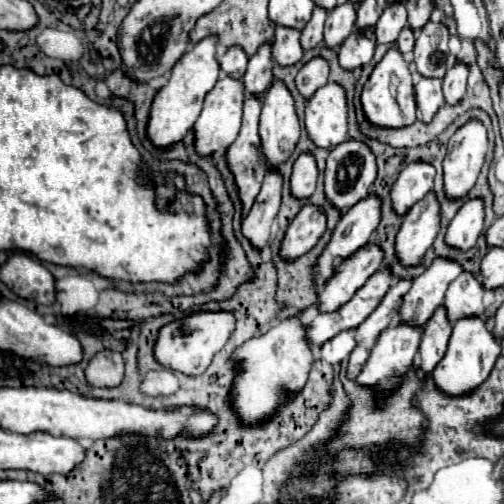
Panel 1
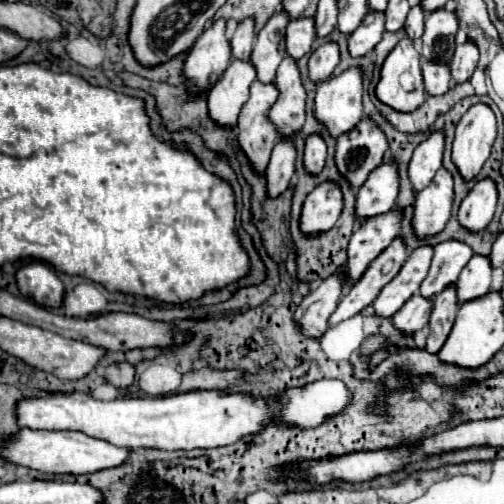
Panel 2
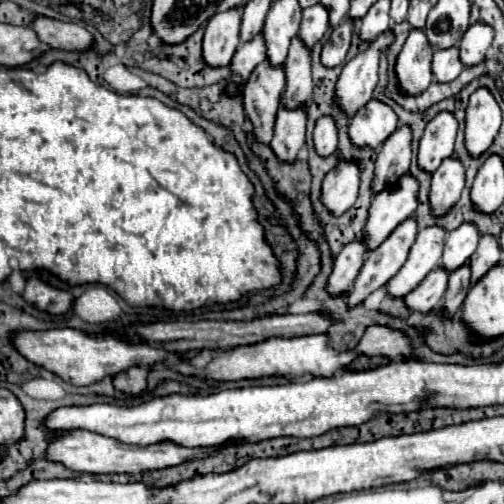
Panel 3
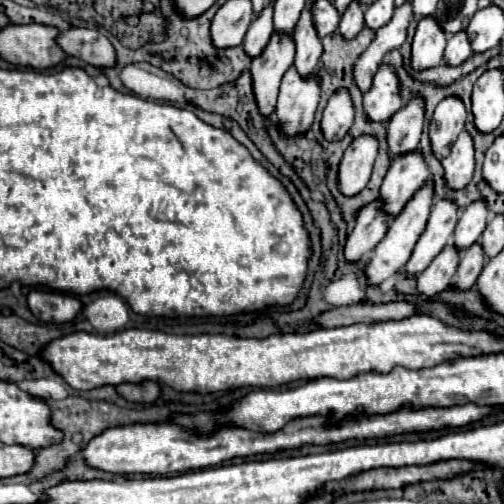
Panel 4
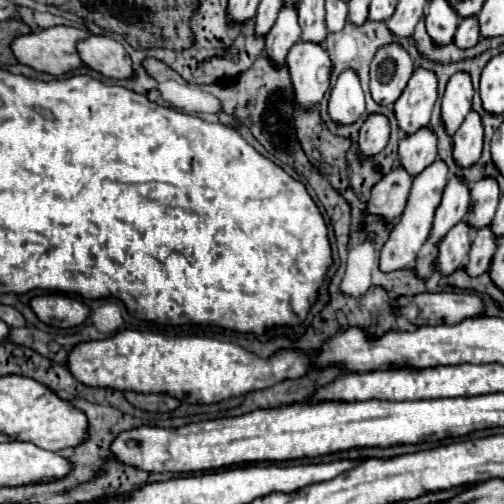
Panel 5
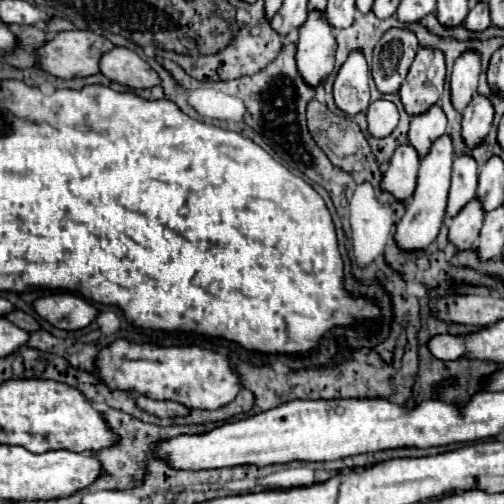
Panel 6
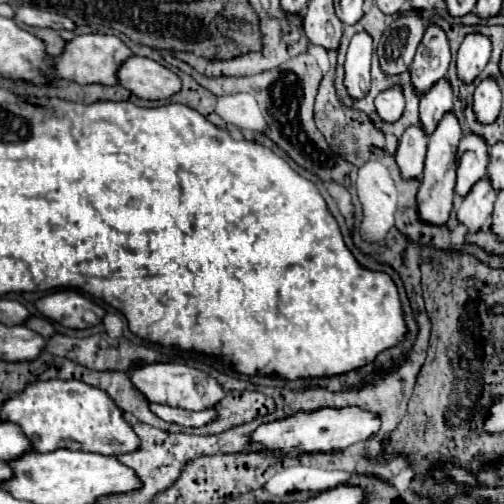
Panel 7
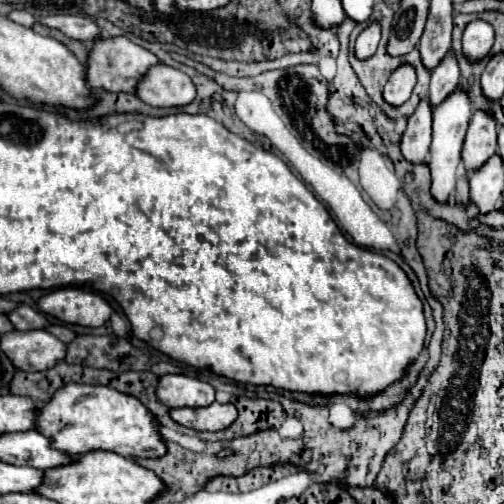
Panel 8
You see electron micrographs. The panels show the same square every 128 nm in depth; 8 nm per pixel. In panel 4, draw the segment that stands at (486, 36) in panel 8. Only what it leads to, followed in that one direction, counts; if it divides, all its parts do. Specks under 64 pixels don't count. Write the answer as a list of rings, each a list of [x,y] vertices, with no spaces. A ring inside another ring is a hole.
[[[448,96],[436,106],[430,122],[430,140],[432,150],[440,160],[448,156],[452,144],[456,142],[456,136],[464,130],[464,122],[466,106],[458,96]]]

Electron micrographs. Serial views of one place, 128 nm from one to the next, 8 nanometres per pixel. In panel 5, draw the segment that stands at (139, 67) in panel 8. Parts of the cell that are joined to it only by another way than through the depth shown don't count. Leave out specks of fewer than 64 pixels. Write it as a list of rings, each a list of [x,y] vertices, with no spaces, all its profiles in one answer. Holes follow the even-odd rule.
[[[54,26],[54,28],[48,28],[48,30],[42,30],[42,32],[32,32],[28,36],[20,36],[14,40],[12,44],[12,50],[18,58],[20,64],[26,64],[38,72],[46,72],[46,74],[52,74],[52,76],[62,76],[74,68],[80,68],[84,62],[80,60],[78,56],[78,50],[76,50],[76,44],[86,40],[90,36],[90,32],[86,30],[80,30],[80,28],[68,28],[68,26]]]

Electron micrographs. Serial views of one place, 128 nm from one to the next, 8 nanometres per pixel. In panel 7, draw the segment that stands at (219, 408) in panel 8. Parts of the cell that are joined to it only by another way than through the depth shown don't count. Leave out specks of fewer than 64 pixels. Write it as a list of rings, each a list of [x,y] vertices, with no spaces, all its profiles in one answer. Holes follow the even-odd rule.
[[[152,404],[152,412],[158,418],[166,420],[166,422],[174,422],[174,424],[188,426],[188,428],[200,428],[200,426],[206,426],[206,424],[210,424],[210,422],[214,422],[218,418],[216,408],[192,412],[192,410],[182,410],[182,408],[162,406],[162,404]]]

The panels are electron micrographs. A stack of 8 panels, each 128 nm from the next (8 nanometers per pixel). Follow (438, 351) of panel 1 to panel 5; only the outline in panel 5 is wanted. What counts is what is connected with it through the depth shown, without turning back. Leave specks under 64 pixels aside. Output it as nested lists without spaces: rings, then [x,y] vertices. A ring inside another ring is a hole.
[[[490,226],[478,228],[472,232],[472,248],[470,248],[470,260],[466,264],[466,270],[470,276],[480,276],[490,268],[490,262],[494,258],[498,240]]]

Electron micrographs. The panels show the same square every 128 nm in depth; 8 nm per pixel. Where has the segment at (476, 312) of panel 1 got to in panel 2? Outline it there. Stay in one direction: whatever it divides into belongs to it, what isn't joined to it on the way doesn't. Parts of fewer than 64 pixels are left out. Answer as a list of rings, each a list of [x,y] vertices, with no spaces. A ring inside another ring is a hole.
[[[474,254],[470,262],[460,272],[460,278],[456,282],[458,286],[458,300],[474,300],[476,296],[484,296],[490,290],[492,282],[492,264],[490,256]]]

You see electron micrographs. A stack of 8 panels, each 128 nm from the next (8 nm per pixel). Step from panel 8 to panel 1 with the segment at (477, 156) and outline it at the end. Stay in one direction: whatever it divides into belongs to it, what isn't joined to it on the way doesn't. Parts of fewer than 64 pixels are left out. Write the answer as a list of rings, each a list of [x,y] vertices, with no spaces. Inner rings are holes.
[[[400,280],[392,284],[386,296],[382,298],[382,302],[376,306],[376,310],[358,326],[358,346],[354,348],[348,362],[348,378],[356,378],[360,374],[360,368],[368,360],[372,344],[376,344],[376,336],[380,336],[380,332],[398,318],[402,298],[410,290],[410,286],[412,280]]]

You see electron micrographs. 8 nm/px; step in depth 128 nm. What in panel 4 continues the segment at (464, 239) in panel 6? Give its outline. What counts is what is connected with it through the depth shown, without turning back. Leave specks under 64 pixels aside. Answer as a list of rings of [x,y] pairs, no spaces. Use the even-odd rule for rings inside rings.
[[[446,246],[430,266],[418,274],[418,292],[432,298],[454,284],[454,276],[460,264],[460,250],[456,246]]]

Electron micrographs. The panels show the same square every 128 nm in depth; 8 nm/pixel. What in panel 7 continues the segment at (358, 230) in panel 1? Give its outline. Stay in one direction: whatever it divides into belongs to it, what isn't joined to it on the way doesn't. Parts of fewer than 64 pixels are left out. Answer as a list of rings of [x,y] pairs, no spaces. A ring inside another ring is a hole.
[[[428,24],[426,34],[418,46],[414,62],[410,66],[412,84],[420,94],[428,92],[432,84],[446,76],[450,64],[450,46],[444,30],[438,24]]]

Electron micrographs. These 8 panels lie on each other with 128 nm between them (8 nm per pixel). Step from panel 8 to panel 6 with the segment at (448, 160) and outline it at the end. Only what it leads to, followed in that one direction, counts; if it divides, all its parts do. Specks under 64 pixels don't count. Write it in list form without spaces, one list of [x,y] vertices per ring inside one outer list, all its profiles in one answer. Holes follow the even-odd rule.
[[[448,134],[434,140],[432,148],[426,156],[420,158],[420,172],[418,172],[418,186],[412,194],[412,198],[406,204],[406,214],[398,224],[396,230],[396,242],[402,250],[428,250],[446,216],[446,200],[448,200],[448,188],[450,188],[450,172],[452,172],[452,158],[454,158],[454,146],[452,138]]]

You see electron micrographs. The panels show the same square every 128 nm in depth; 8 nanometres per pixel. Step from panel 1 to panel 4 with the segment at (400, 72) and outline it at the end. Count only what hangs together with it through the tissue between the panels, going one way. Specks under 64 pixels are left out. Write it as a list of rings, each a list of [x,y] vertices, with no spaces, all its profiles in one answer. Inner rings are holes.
[[[424,16],[418,22],[412,42],[412,66],[416,70],[432,68],[442,62],[448,38],[434,16]]]

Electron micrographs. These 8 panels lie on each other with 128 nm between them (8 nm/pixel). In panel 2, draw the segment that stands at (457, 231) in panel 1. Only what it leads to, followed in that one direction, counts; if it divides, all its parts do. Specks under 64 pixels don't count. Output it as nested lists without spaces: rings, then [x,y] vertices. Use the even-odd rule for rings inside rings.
[[[492,178],[478,180],[468,196],[462,200],[458,220],[464,228],[486,228],[496,212],[498,188]]]

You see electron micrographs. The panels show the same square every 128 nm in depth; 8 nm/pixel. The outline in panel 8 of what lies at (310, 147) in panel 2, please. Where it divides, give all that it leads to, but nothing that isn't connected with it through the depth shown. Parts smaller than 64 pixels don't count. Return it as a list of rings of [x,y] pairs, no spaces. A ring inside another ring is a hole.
[[[372,22],[360,36],[358,36],[358,40],[356,40],[356,56],[360,58],[360,60],[364,60],[364,58],[368,58],[368,56],[372,56],[374,52],[376,52],[376,46],[378,46],[378,42],[380,42],[380,24],[378,22]]]

